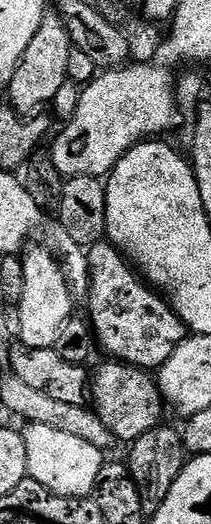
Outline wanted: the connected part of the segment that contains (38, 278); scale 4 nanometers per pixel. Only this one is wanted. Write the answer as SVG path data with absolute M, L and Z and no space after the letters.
M30 248L23 257L25 263L23 299L16 310L17 325L21 328L19 341L27 347L52 349L61 337L61 328L70 324L72 317L69 316L73 313L75 298L73 292L69 290L65 270L61 268L60 260L48 248L47 250L32 249Z

